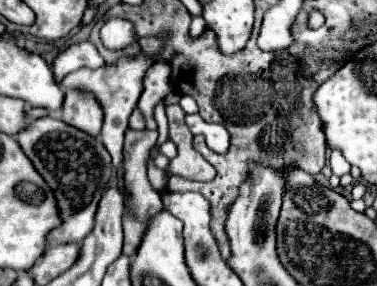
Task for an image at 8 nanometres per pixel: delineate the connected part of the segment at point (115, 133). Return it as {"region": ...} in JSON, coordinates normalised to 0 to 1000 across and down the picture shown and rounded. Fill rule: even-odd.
{"region":[[[438,126],[374,133],[374,182],[363,196],[353,196],[353,203],[321,196],[300,224],[273,224],[257,245],[210,238],[204,252],[188,252],[167,280],[172,308],[241,329],[263,357],[263,371],[273,378],[279,406],[273,406],[273,476],[268,476],[268,497],[284,517],[284,531],[294,538],[305,587],[321,573],[321,552],[326,552],[326,476],[332,476],[332,455],[337,455],[337,420],[342,420],[347,392],[363,378],[369,336],[379,322],[379,273],[385,273],[390,245],[411,224],[406,203],[432,175],[432,161],[438,161]]]}

